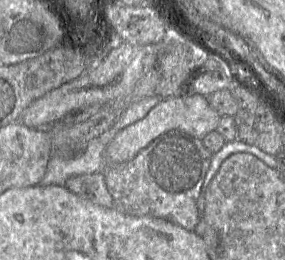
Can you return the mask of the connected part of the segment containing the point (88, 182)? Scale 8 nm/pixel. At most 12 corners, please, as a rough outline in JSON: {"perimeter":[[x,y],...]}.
{"perimeter":[[103,172],[74,175],[64,186],[106,208],[114,208]]}

